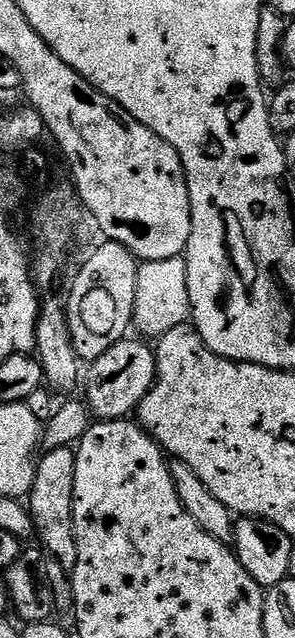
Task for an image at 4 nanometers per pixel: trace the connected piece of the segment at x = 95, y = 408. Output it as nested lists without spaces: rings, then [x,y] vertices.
[[[145,341],[117,342],[104,356],[89,363],[88,373],[84,378],[84,401],[90,408],[90,413],[98,420],[126,420],[137,411],[138,405],[148,396],[158,377],[158,360],[153,349],[150,350]]]

